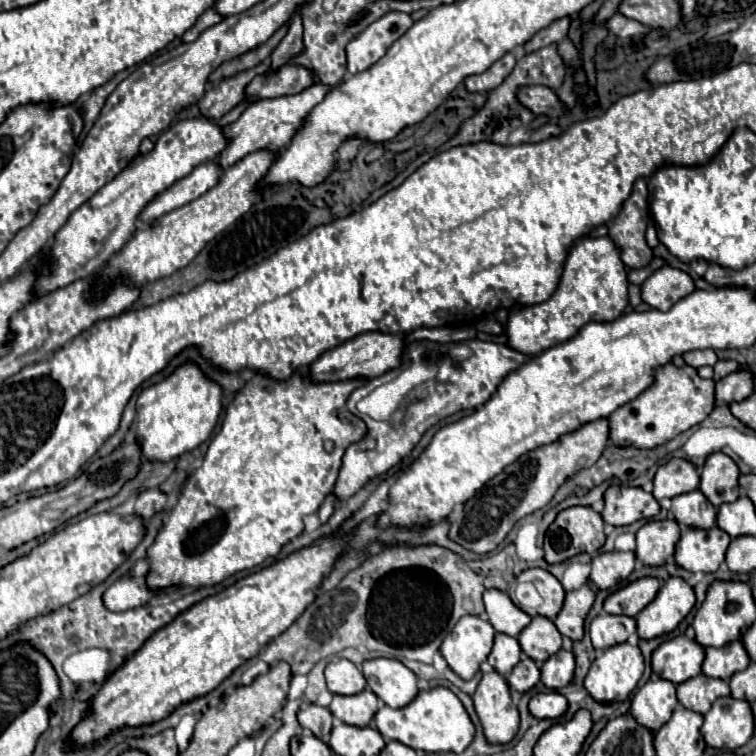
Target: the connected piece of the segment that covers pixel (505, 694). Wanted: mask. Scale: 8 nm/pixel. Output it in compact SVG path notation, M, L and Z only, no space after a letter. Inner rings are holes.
M495 670L483 674L473 702L487 740L495 744L511 742L519 730L519 712L505 676Z

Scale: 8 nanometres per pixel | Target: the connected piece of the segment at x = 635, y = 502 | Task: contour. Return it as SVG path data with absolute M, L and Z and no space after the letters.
M611 484L605 492L605 510L601 516L611 526L627 526L641 518L653 518L655 514L659 514L659 502L643 488Z

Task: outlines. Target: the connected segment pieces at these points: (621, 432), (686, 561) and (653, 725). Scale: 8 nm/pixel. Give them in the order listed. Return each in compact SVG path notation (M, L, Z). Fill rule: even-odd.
M667 366L661 368L657 372L657 380L655 384L651 384L651 388L647 388L645 392L641 392L635 400L623 404L617 412L613 412L609 416L609 436L617 446L635 446L635 448L655 448L659 444L665 444L669 440L673 440L677 434L689 430L691 426L699 424L701 420L705 420L709 416L709 412L715 406L715 380L705 380L697 374L695 368L685 366L685 368L677 368ZM663 370L669 372L671 370L671 378L663 382ZM663 390L671 390L671 396L663 398Z
M717 526L707 532L699 532L699 528L685 528L677 542L675 560L691 572L715 572L725 560L729 542L731 536Z
M653 674L633 696L631 714L641 726L657 732L671 718L677 706L677 686Z

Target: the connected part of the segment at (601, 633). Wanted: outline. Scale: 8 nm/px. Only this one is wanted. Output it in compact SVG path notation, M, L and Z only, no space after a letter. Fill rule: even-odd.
M601 612L591 622L591 640L597 650L621 644L629 640L629 636L637 630L635 618L631 616L611 616Z

